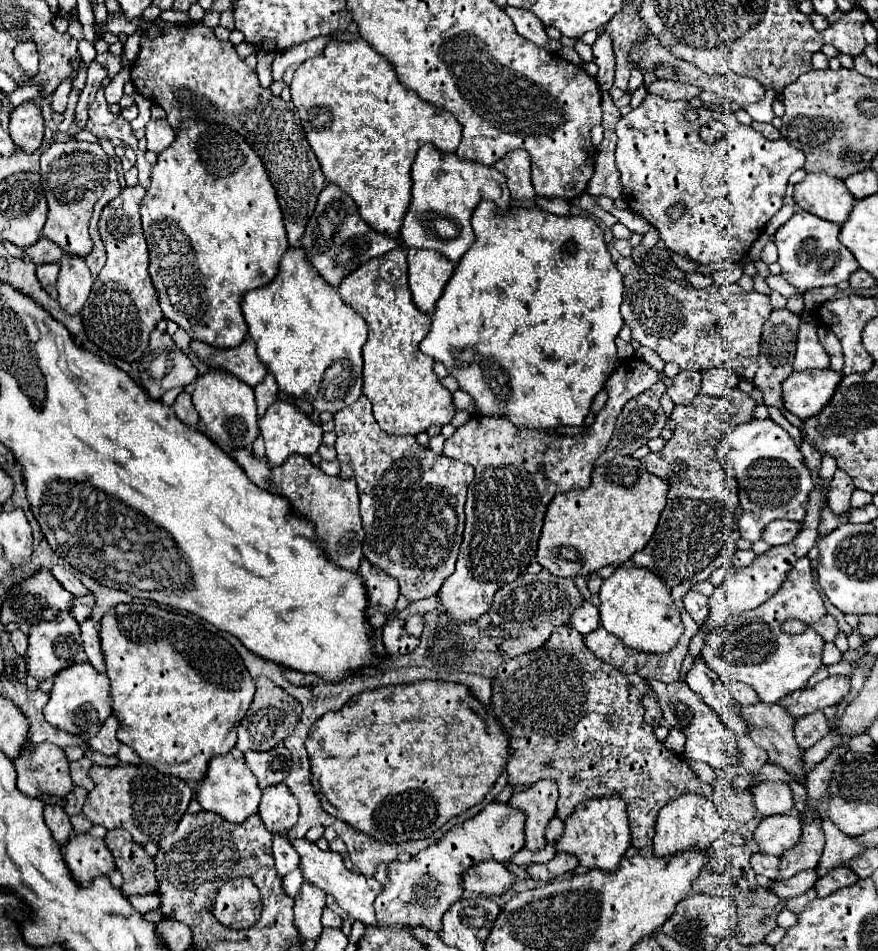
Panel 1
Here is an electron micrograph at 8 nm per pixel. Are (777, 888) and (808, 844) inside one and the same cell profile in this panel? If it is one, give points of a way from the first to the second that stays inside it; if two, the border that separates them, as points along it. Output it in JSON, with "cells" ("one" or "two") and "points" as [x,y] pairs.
{"cells":"two","points":[[773,881],[784,881],[801,871],[817,868]]}

